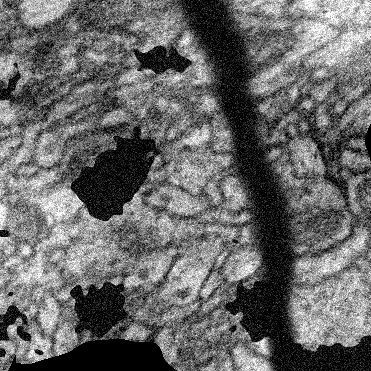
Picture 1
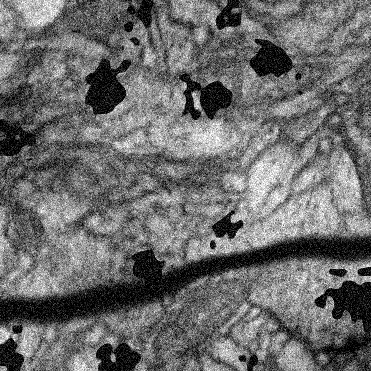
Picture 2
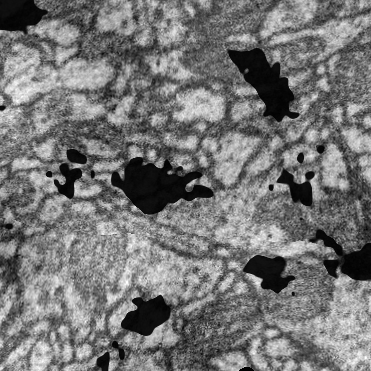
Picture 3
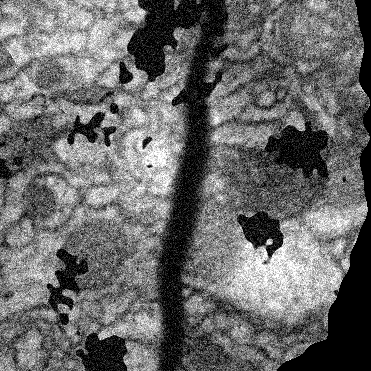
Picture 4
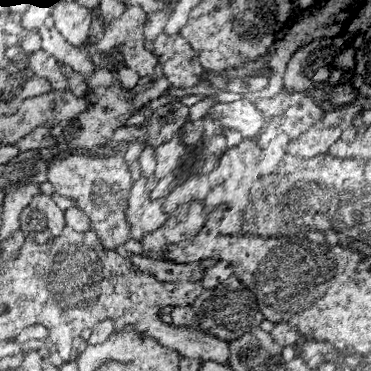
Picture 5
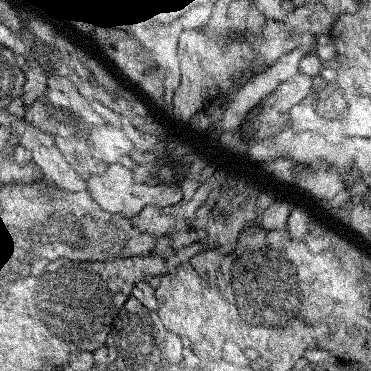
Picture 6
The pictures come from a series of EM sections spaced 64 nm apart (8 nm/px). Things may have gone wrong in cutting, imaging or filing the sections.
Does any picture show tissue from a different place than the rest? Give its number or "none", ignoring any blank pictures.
none

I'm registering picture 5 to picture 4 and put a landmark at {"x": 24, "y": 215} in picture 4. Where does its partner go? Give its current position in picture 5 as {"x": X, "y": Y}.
{"x": 19, "y": 230}

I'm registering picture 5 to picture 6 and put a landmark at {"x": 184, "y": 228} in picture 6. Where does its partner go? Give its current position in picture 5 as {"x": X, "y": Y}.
{"x": 146, "y": 240}

